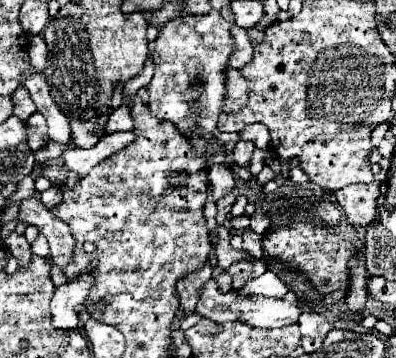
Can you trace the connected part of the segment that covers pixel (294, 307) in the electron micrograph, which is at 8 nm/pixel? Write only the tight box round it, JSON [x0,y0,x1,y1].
[196,280,302,328]

